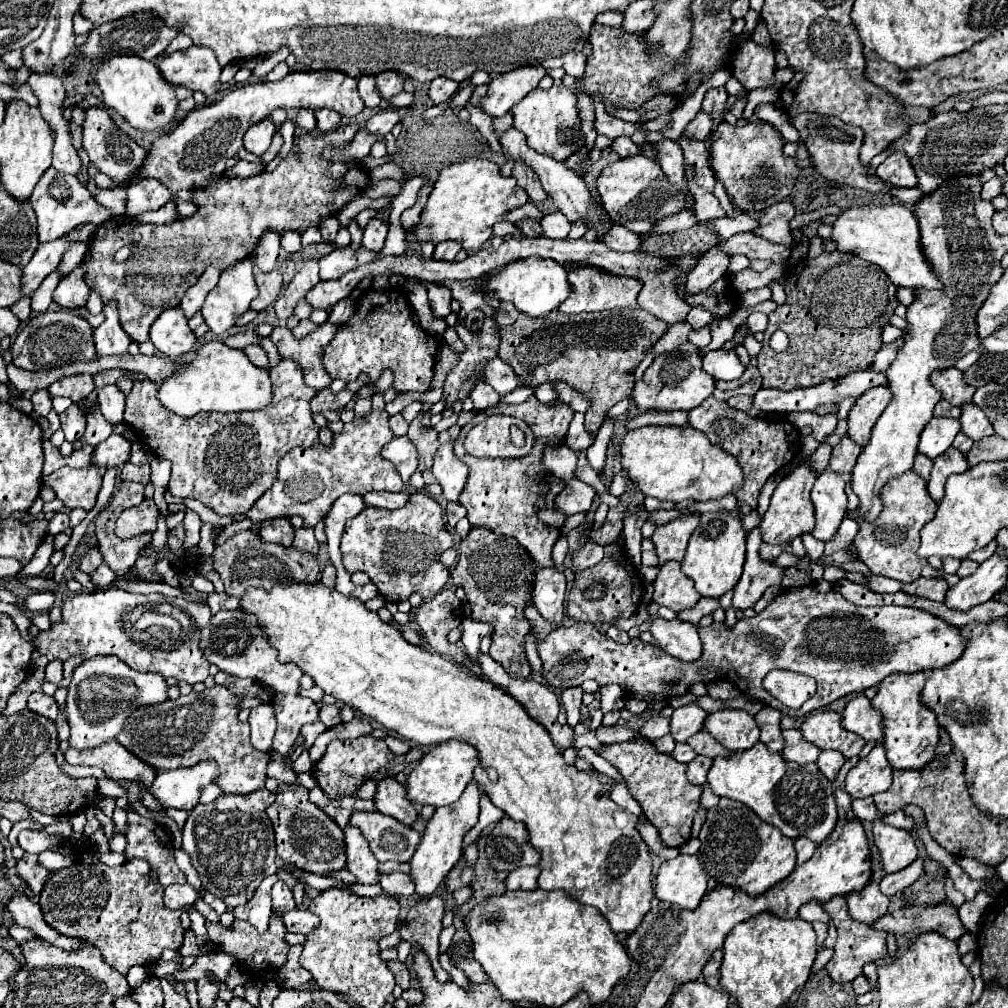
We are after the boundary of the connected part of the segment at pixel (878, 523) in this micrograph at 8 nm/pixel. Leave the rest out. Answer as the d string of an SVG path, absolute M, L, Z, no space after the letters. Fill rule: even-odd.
M912 470L888 480L886 486L880 490L880 500L884 508L874 522L858 518L856 510L850 510L846 514L848 518L854 518L860 526L852 542L858 550L858 560L864 562L872 574L890 576L904 584L914 582L922 570L922 558L916 556L916 550L920 546L920 530L926 522L934 518L938 504L930 502L932 498L926 492L926 482Z

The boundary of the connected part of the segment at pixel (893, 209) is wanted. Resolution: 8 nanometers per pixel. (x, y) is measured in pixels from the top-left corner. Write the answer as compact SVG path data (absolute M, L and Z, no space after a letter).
M854 206L840 212L830 226L830 240L836 242L838 252L850 252L870 264L880 266L894 286L930 290L942 286L920 250L918 222L906 206Z

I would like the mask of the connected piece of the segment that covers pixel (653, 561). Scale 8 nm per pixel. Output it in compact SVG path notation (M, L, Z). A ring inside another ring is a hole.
M642 540L642 566L658 566L658 556L652 540Z

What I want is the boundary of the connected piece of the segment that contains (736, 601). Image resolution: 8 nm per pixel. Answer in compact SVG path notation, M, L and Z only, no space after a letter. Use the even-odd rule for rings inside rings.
M754 528L748 534L748 542L746 542L748 548L746 548L746 562L744 562L742 578L734 588L734 598L732 598L734 610L752 608L768 586L776 586L782 582L784 568L776 568L770 562L760 562L758 558L760 544L762 544L760 532L758 528Z

